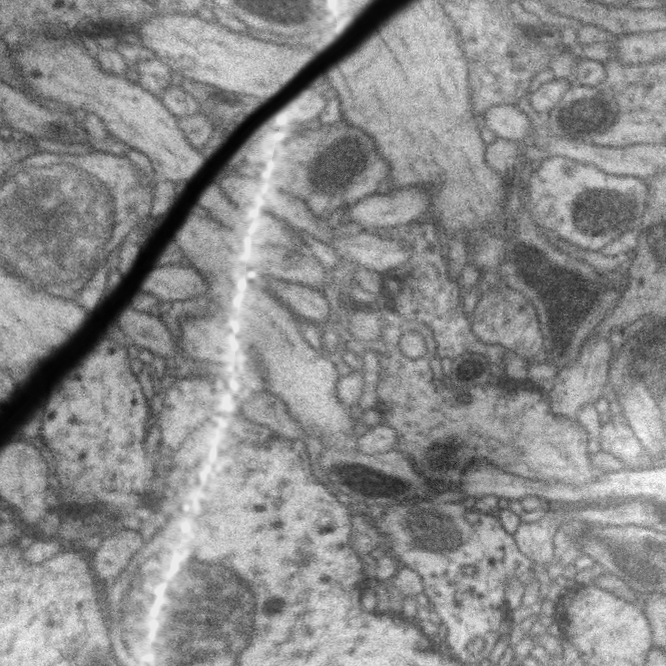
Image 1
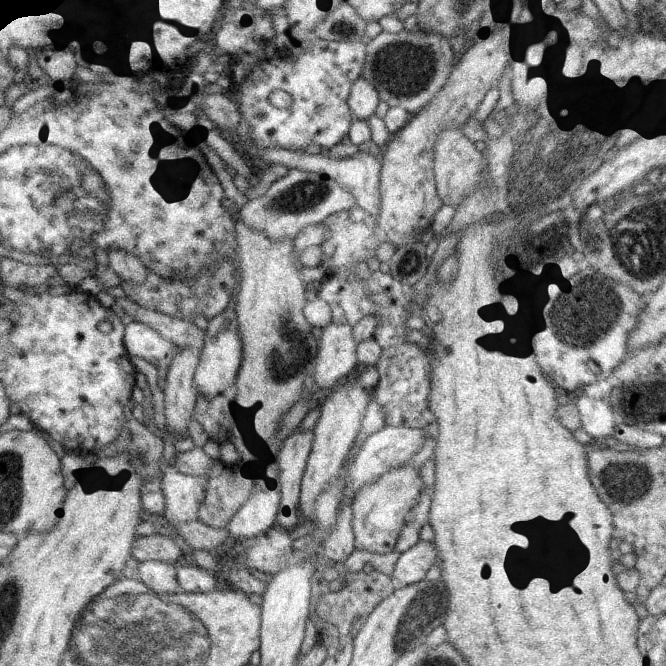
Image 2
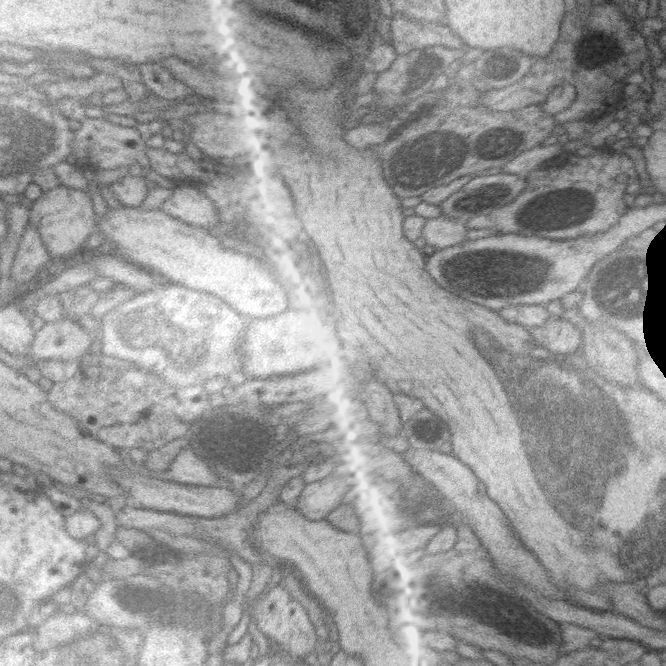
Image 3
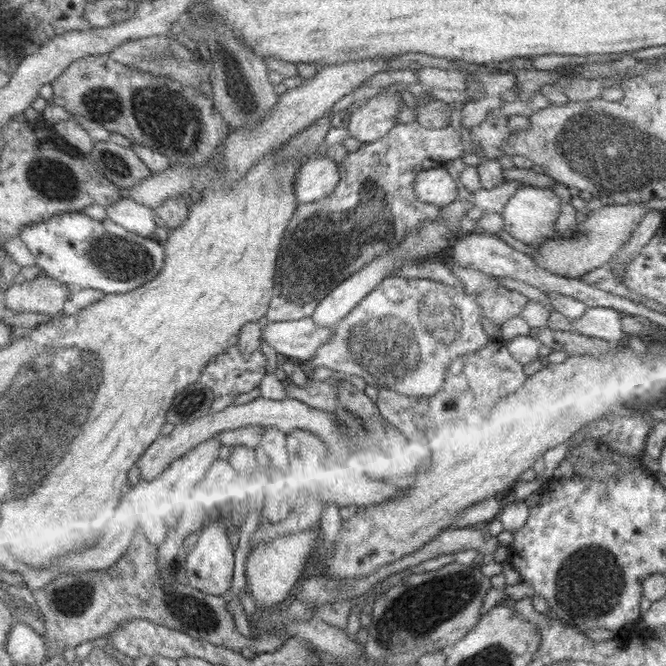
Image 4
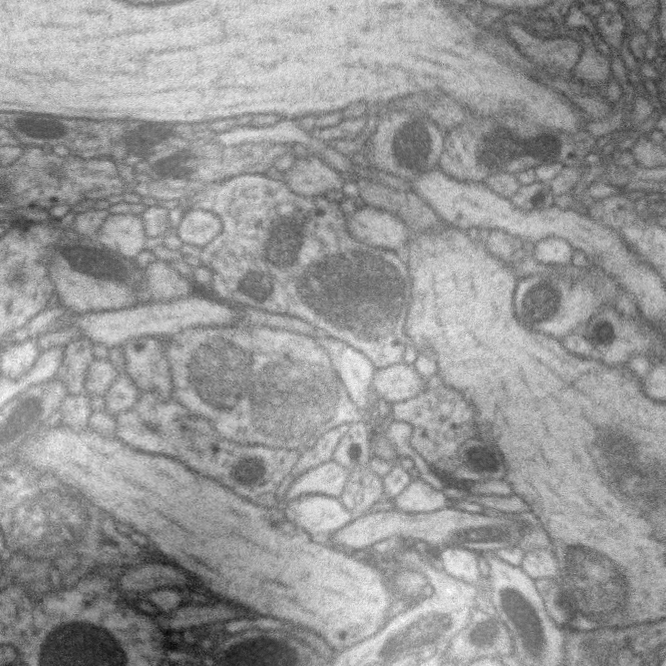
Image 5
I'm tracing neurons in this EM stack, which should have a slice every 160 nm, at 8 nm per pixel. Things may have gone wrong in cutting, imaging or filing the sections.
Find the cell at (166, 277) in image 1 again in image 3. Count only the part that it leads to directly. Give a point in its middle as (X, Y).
(8, 327)

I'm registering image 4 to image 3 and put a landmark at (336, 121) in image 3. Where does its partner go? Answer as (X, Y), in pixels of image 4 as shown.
(277, 75)

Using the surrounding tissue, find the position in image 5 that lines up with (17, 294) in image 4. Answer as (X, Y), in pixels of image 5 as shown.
(657, 338)

